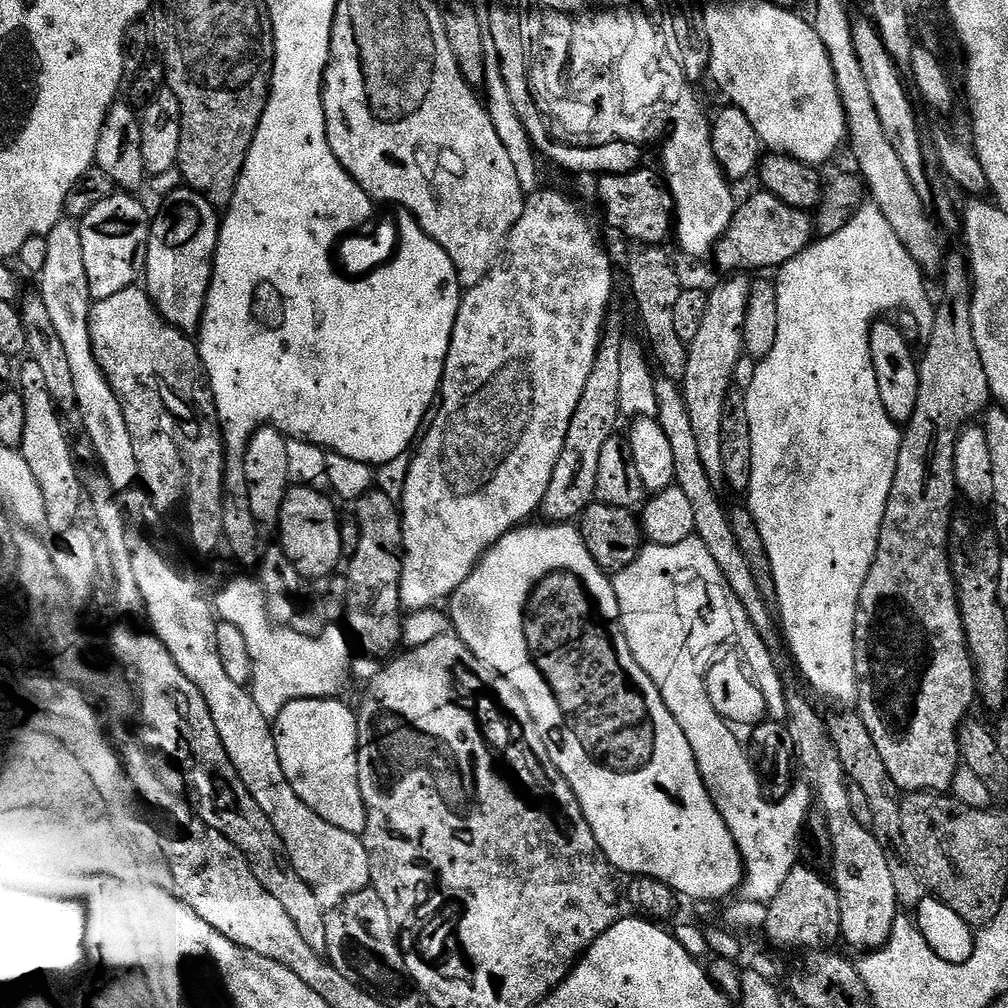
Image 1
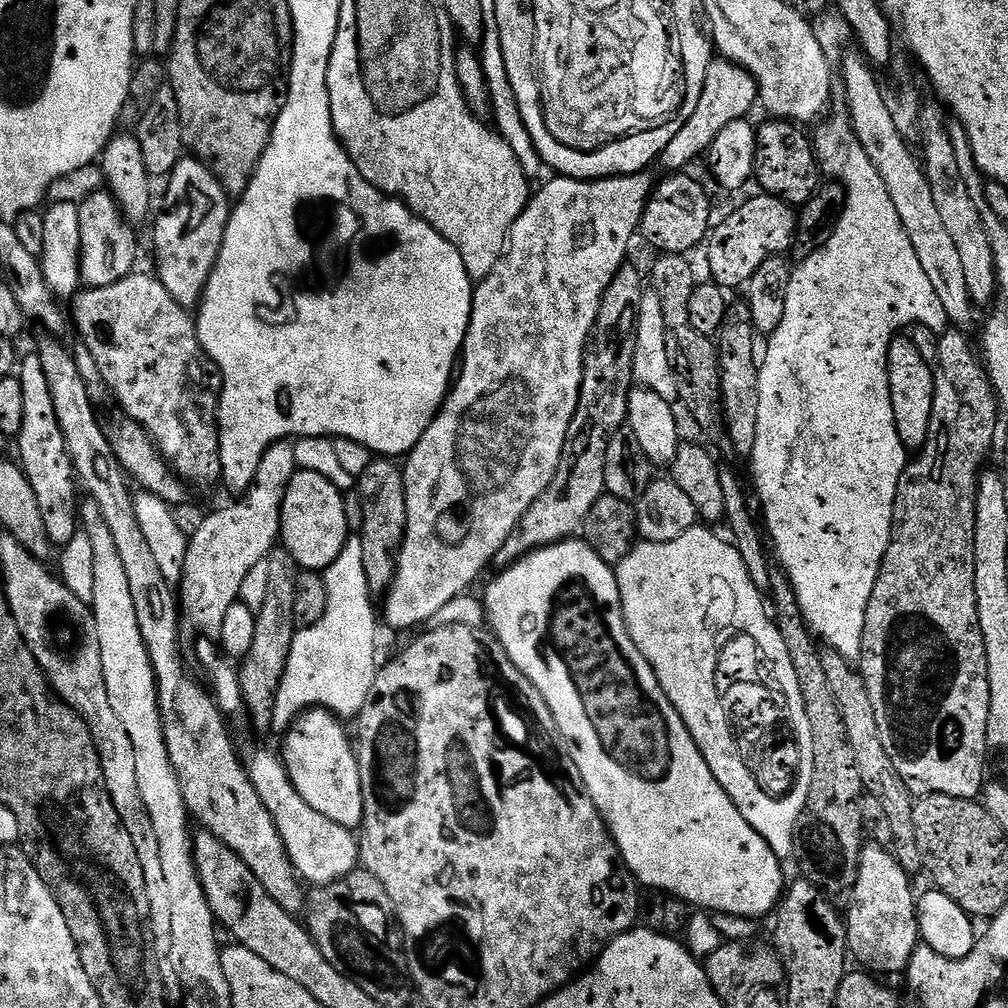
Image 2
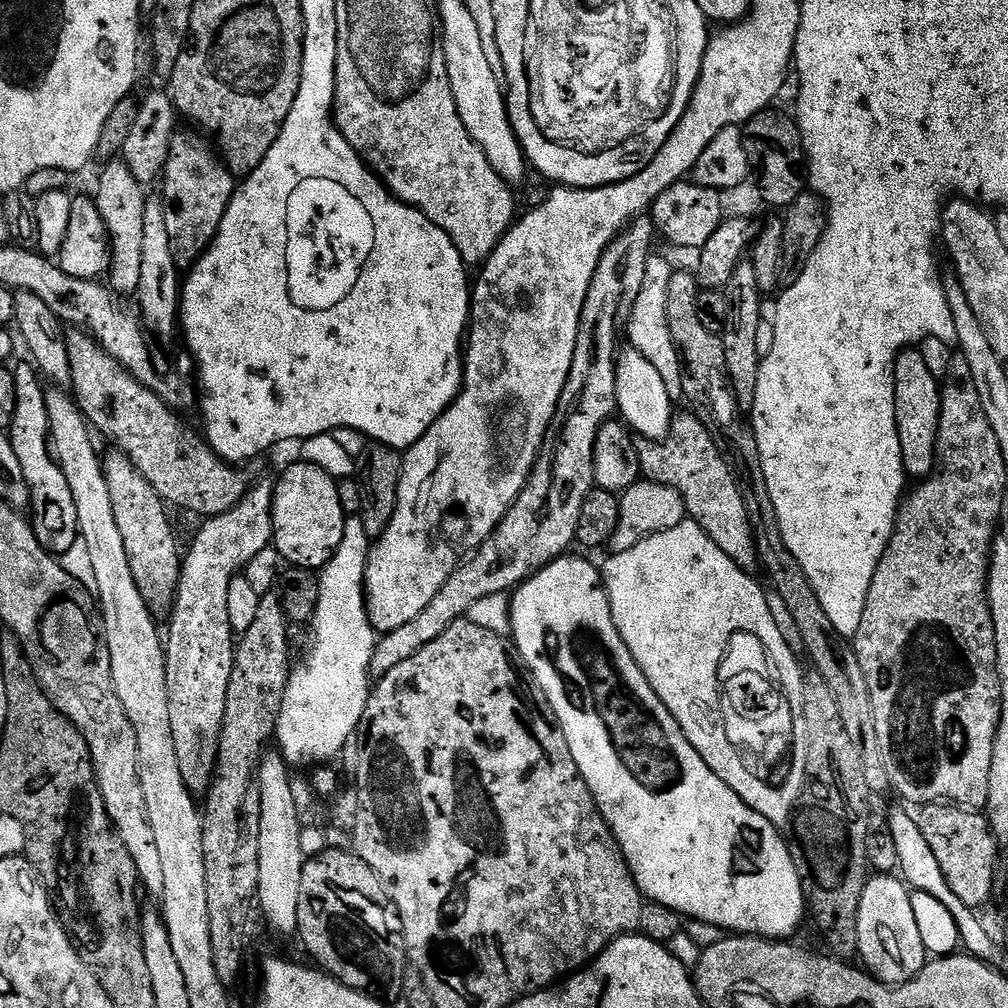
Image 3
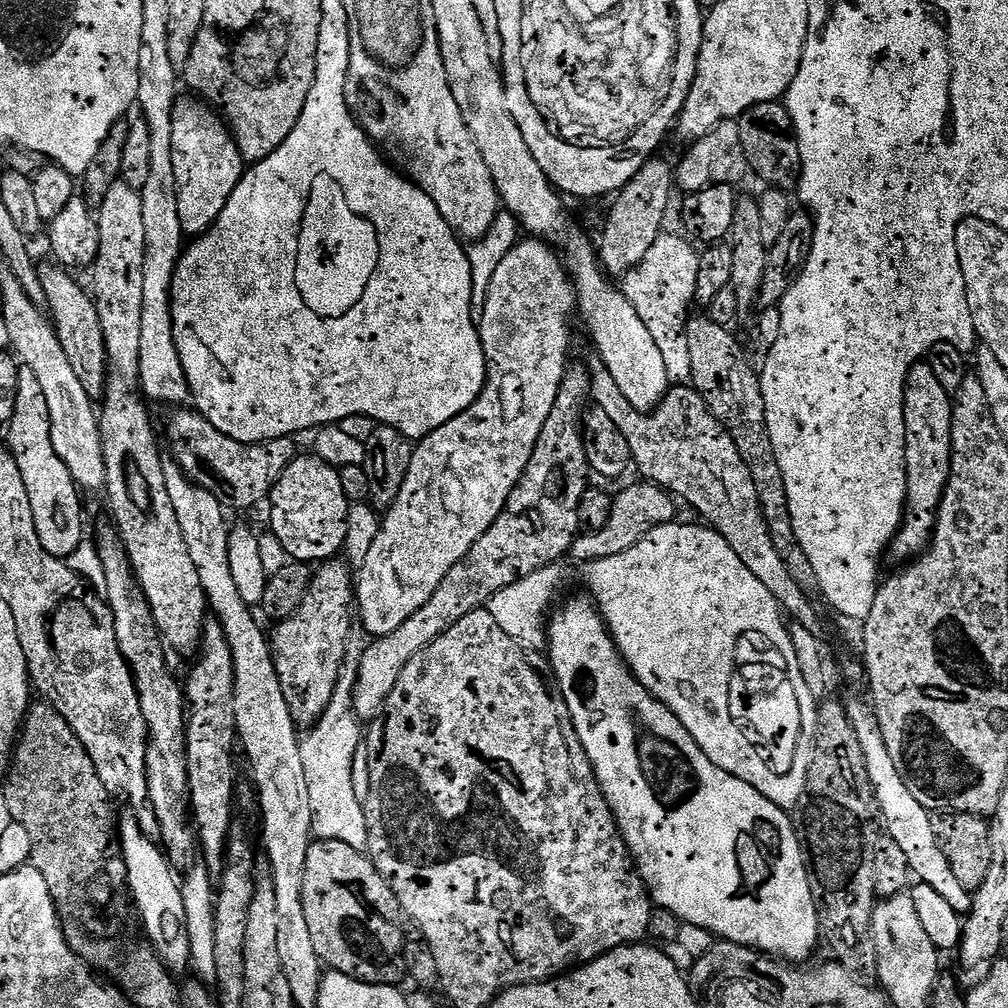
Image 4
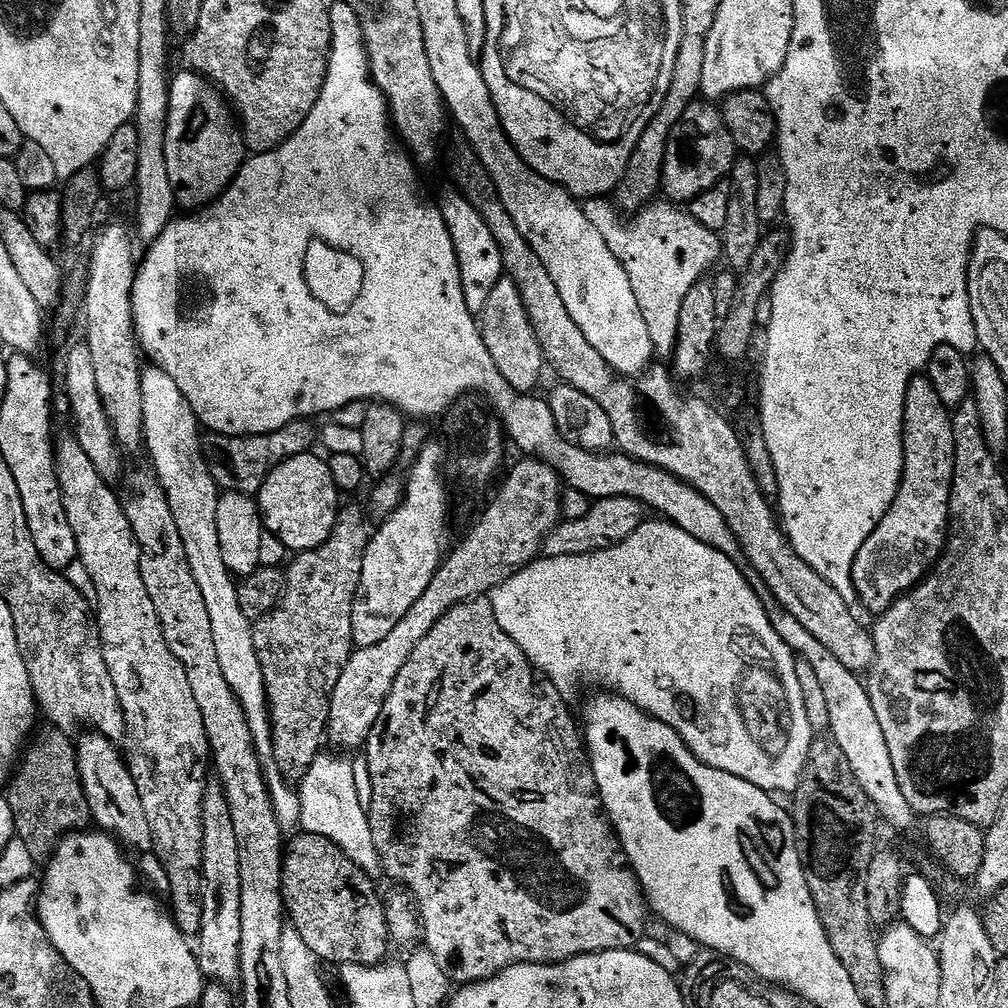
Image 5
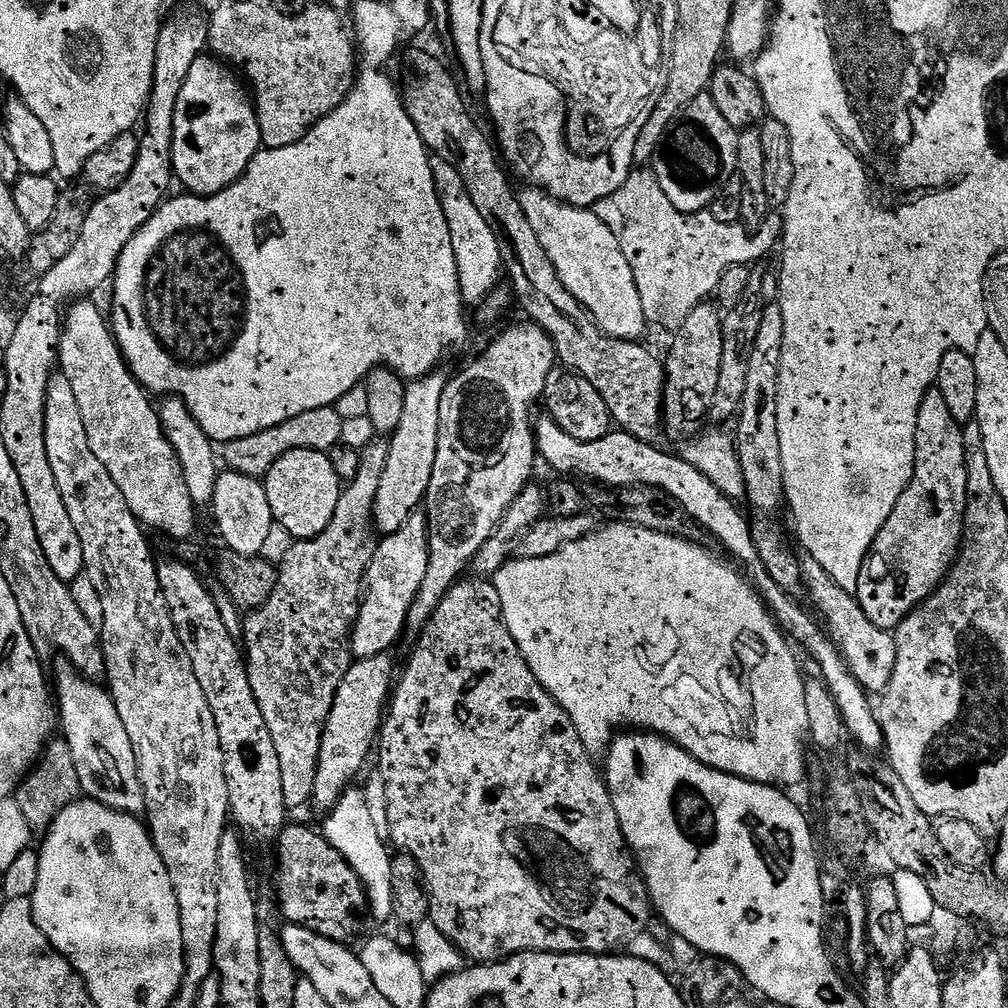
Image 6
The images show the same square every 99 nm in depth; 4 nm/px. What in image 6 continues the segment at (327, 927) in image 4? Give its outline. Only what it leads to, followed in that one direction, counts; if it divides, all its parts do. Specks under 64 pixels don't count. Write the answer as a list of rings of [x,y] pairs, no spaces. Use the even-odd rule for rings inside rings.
[[[285,823],[278,837],[279,844],[275,900],[279,915],[281,912],[287,923],[308,927],[328,939],[352,942],[369,911],[364,884],[355,870],[323,834],[304,824]]]

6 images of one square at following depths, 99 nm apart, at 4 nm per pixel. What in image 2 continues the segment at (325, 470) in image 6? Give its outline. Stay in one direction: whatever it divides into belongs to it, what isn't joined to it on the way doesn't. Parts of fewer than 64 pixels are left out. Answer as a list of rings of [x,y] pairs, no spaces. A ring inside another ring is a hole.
[[[300,468],[290,478],[280,511],[280,540],[282,547],[295,558],[301,569],[323,570],[342,553],[350,535],[343,498],[344,492],[322,474]]]

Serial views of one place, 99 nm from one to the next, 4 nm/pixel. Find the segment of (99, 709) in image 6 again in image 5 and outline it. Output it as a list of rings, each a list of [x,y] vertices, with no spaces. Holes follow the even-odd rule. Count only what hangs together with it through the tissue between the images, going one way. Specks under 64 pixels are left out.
[[[95,730],[84,735],[79,737],[81,740],[78,740],[76,744],[76,761],[95,827],[99,831],[107,832],[109,836],[113,836],[120,843],[125,853],[134,857],[134,863],[141,877],[157,893],[167,893],[166,870],[156,856],[156,847],[150,834],[150,822],[146,819],[146,810],[142,806],[142,798],[138,798],[138,786],[132,777],[129,761],[125,757],[124,760],[120,757],[120,752],[116,749],[119,748],[117,741],[106,738]]]

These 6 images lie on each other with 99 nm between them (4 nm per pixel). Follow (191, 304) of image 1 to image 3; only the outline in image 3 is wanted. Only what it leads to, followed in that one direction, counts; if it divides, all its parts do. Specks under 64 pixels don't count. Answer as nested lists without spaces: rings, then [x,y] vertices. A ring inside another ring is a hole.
[[[177,131],[162,177],[166,232],[170,234],[170,250],[180,270],[191,268],[212,244],[232,200],[232,193],[238,187],[213,145],[203,135],[192,132]]]

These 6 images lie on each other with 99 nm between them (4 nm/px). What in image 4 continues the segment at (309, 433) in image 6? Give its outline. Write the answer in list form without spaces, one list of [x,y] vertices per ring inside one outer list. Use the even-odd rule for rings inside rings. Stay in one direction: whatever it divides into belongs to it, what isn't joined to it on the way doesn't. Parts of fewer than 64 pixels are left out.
[[[176,410],[168,420],[168,444],[172,447],[171,459],[179,467],[184,469],[185,476],[197,484],[198,487],[204,488],[214,494],[214,498],[224,505],[225,509],[232,508],[252,508],[255,504],[260,504],[269,499],[272,494],[272,488],[278,482],[280,475],[290,466],[290,462],[295,460],[298,455],[296,449],[296,440],[283,436],[273,440],[263,440],[257,444],[243,444],[210,426],[210,422],[205,416],[200,415],[195,410]]]

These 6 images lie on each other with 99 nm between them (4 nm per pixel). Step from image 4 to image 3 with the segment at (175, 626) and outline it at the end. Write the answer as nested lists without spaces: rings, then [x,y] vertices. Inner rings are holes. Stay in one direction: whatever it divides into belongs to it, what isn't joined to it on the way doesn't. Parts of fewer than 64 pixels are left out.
[[[123,159],[109,160],[103,167],[94,199],[108,230],[110,259],[106,280],[117,294],[135,294],[142,278],[142,220],[146,218],[146,202],[149,197],[144,193],[145,185],[134,178],[130,166]],[[112,450],[108,457],[103,457],[102,463],[104,477],[110,486],[110,502],[114,502],[114,522],[118,522],[118,530],[126,542],[126,554],[130,558],[130,570],[138,590],[153,613],[167,613],[176,599],[182,563],[182,548],[176,545],[176,532],[168,517],[169,509],[154,486],[142,478],[140,471],[123,452]]]

